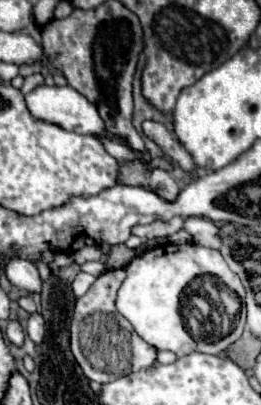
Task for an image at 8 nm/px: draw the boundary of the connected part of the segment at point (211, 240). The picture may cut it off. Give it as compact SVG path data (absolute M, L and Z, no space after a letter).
M187 218L183 226L195 240L195 244L207 246L207 248L221 248L223 238L219 234L219 228L207 220L207 218Z

